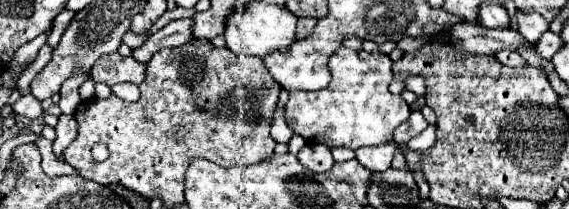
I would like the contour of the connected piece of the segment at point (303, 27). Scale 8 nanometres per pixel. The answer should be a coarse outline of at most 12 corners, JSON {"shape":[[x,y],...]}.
{"shape":[[299,18],[297,38],[307,38],[317,24],[315,18]]}

